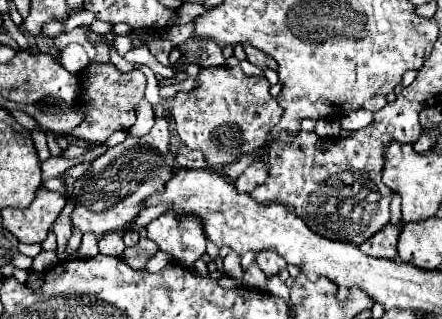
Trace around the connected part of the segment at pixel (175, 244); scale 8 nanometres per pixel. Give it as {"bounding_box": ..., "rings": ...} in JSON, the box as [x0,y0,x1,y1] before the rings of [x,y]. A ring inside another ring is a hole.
{"bounding_box":[147,211,207,267],"rings":[[[169,211],[147,225],[147,237],[153,239],[161,251],[173,255],[177,263],[187,263],[187,267],[205,253],[207,243],[197,221],[177,221]]]}

